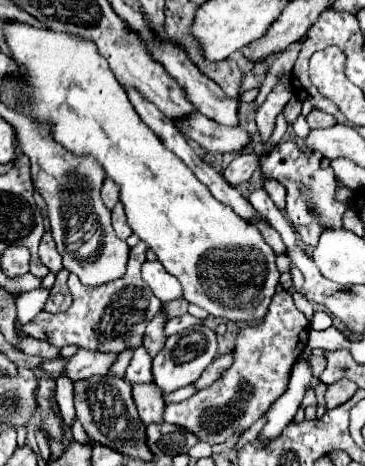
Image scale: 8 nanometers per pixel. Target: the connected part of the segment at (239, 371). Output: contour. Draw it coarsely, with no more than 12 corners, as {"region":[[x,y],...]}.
{"region":[[287,290],[239,330],[231,368],[163,420],[209,444],[287,390],[309,322]]}

